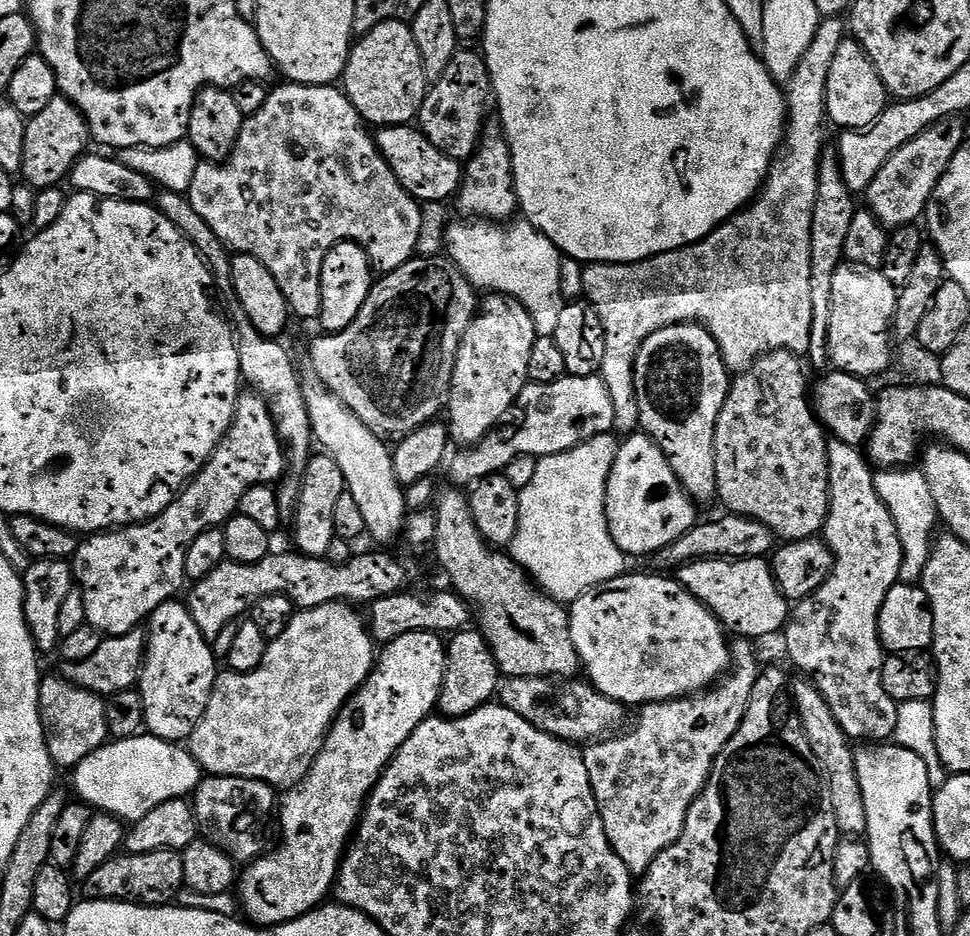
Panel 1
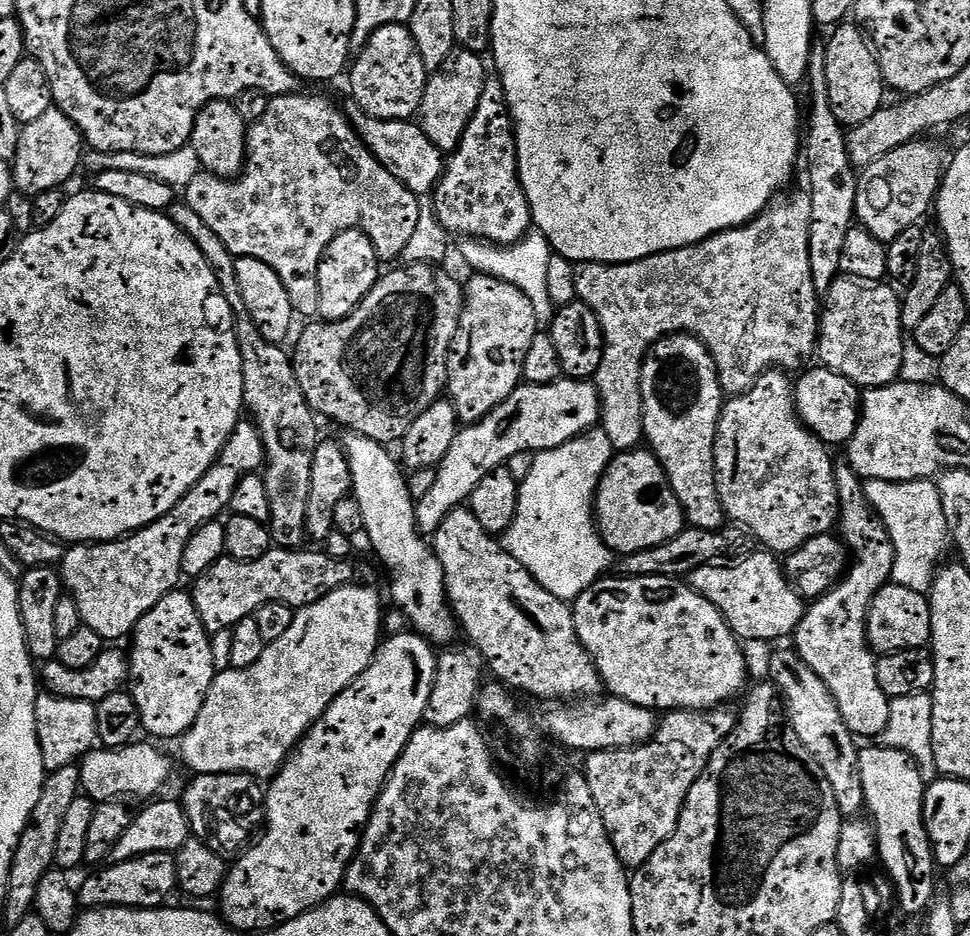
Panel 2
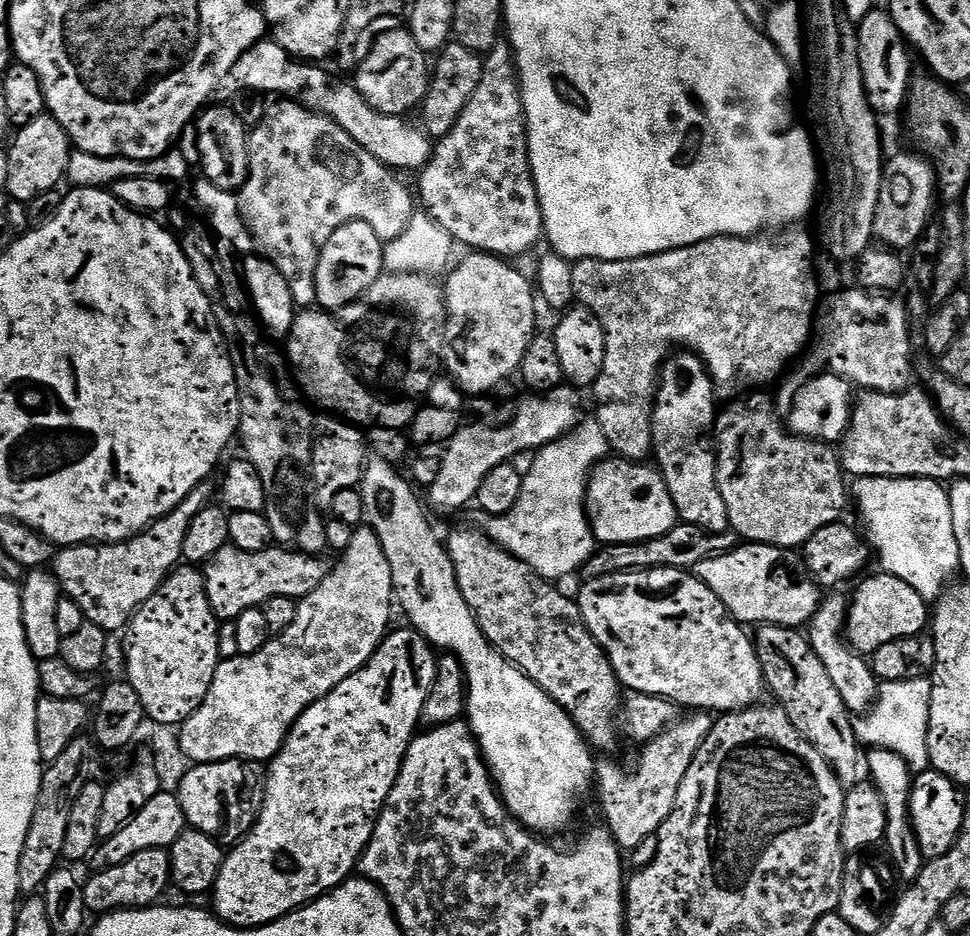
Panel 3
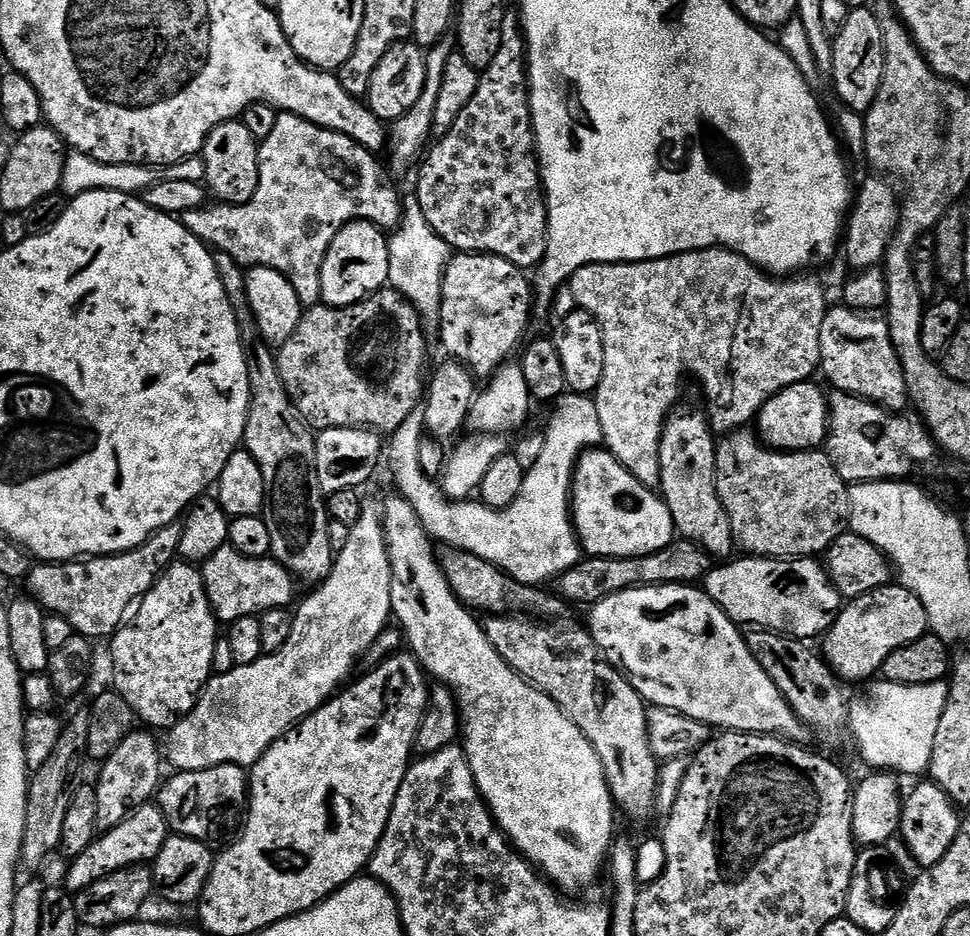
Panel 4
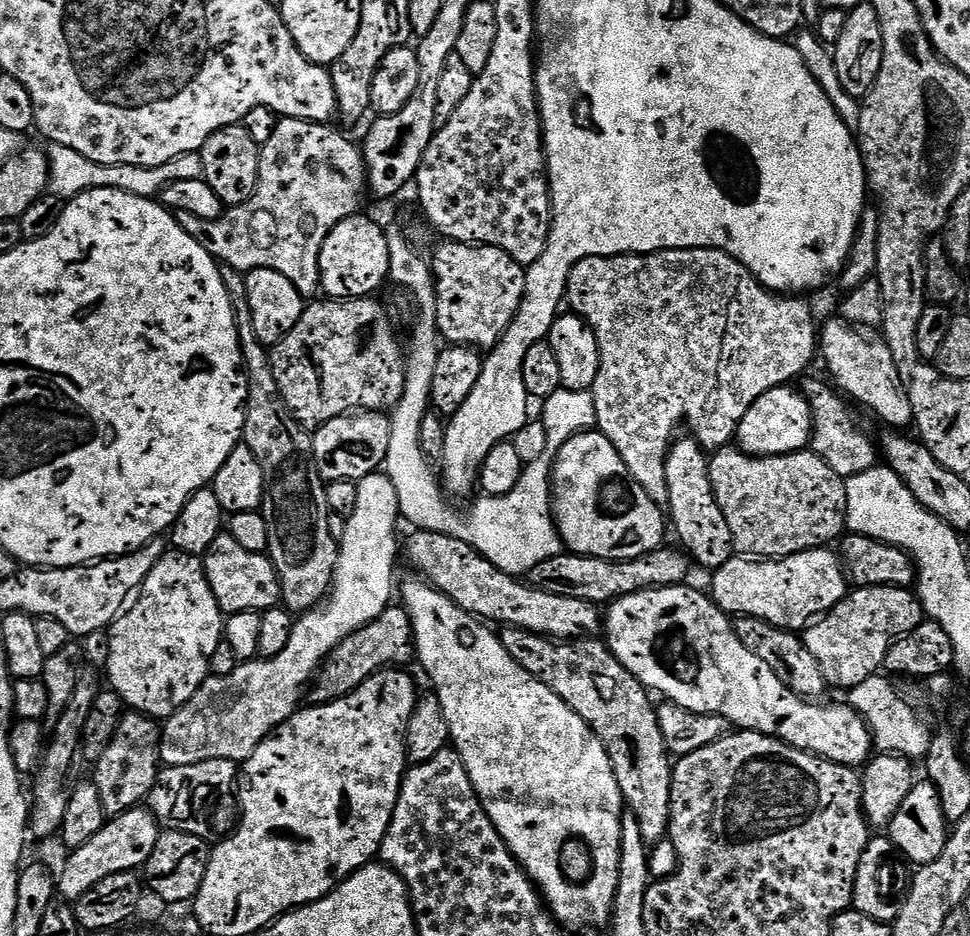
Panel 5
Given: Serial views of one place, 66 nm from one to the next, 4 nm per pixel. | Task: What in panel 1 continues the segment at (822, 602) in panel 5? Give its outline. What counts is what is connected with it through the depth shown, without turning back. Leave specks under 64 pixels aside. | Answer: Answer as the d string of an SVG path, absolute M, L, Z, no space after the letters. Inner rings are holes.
M767 559L754 560L696 560L679 569L680 585L694 598L702 601L716 615L716 619L736 638L757 638L756 636L772 636L781 631L788 623L790 611L789 601L778 590L776 580L772 577L772 566Z

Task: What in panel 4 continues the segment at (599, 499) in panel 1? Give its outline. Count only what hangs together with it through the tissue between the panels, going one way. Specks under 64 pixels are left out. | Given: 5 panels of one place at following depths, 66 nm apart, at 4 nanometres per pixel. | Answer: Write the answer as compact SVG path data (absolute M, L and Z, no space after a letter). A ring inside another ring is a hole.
M568 392L555 401L552 417L548 420L548 429L542 432L544 445L538 462L530 466L524 473L522 490L518 490L518 498L505 508L491 508L481 504L479 499L449 500L441 491L439 483L433 477L425 475L418 463L418 446L426 439L424 413L417 410L396 430L391 432L386 444L386 464L392 471L392 480L396 483L395 491L414 508L418 522L426 530L426 534L437 545L448 544L449 549L469 552L499 568L505 576L517 580L520 584L533 586L543 585L543 580L551 581L560 573L570 570L582 559L582 544L576 538L574 523L574 477L576 462L584 453L603 445L602 422L598 422L598 406L591 395L579 392Z

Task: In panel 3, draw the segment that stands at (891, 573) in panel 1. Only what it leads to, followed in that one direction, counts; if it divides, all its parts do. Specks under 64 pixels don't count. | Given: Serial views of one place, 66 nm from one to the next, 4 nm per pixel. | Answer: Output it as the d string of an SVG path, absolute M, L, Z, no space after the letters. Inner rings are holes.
M825 603L821 607L815 620L811 621L807 629L806 637L808 643L812 645L814 654L818 656L818 661L822 662L826 671L830 674L830 679L834 682L834 687L841 695L842 702L853 714L868 714L873 711L876 697L878 695L878 681L872 675L872 666L867 659L853 652L846 643L846 608L840 604Z

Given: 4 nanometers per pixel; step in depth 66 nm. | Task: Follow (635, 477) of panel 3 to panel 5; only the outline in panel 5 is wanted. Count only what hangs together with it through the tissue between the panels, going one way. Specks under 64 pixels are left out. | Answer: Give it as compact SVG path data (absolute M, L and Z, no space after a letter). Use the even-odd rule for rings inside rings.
M581 434L561 446L558 459L552 465L554 504L558 509L558 527L561 541L568 544L578 556L603 556L610 560L631 560L633 556L650 554L665 543L666 516L645 492L640 491L622 462L622 454L614 450L602 435Z

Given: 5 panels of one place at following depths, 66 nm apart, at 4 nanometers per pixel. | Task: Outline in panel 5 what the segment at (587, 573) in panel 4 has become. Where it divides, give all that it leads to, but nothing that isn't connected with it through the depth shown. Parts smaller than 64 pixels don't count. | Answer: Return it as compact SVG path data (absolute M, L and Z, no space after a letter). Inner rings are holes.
M661 546L650 554L633 556L631 560L610 560L603 556L578 556L561 554L548 558L530 574L535 587L546 590L550 594L558 594L562 598L578 598L582 602L590 602L597 606L613 604L623 596L641 592L647 588L675 588L683 585L688 571L694 568L693 561L687 552L679 547Z

